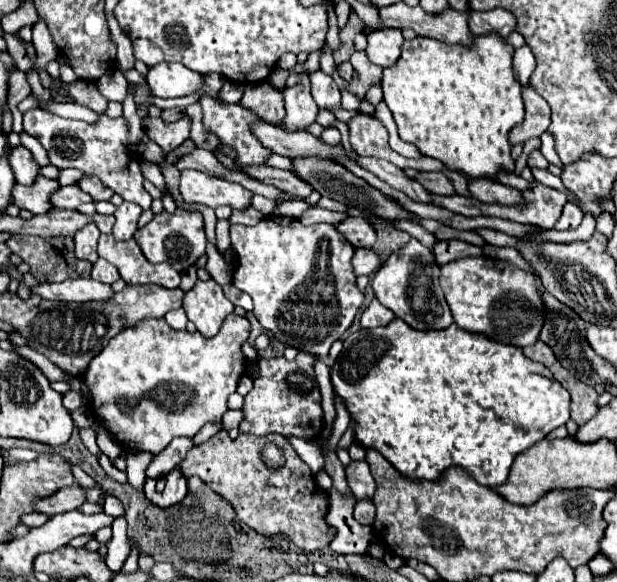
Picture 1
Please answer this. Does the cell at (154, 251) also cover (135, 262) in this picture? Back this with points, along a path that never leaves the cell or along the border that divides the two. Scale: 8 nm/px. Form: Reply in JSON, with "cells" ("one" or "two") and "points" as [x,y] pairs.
{"cells":"two","points":[[133,239],[138,243],[148,262],[152,264],[168,262],[170,266],[173,266],[181,273]]}

